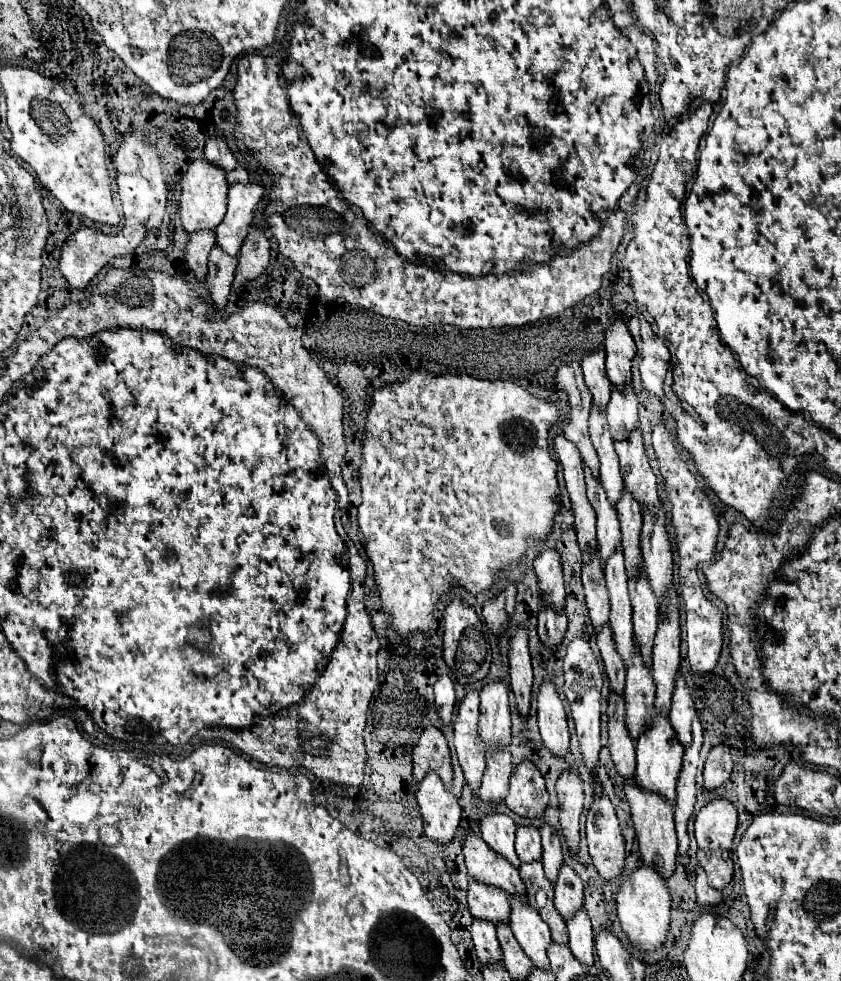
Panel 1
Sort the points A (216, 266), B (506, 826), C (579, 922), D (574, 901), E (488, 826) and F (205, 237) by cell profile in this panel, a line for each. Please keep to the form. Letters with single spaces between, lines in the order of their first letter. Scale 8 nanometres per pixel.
A
B E
C
D
F

